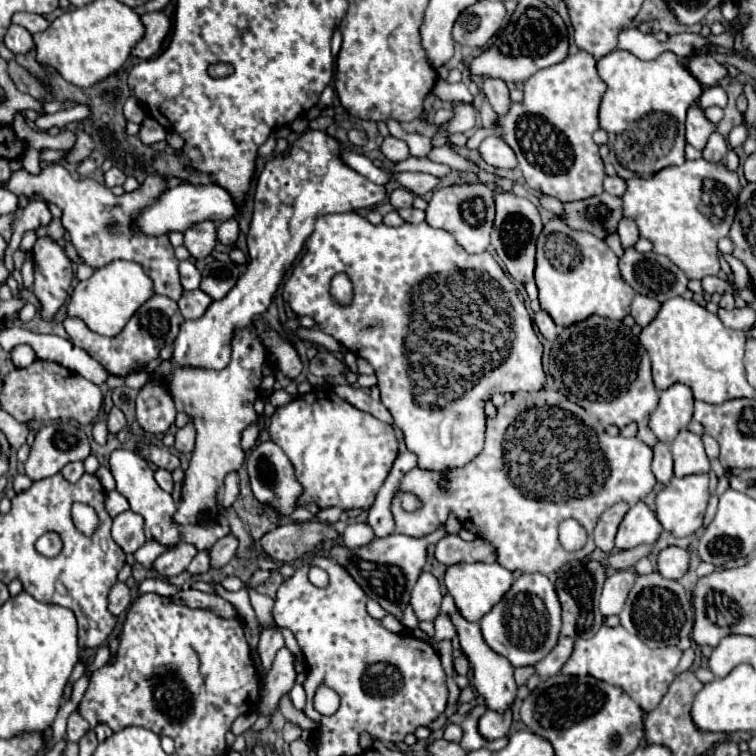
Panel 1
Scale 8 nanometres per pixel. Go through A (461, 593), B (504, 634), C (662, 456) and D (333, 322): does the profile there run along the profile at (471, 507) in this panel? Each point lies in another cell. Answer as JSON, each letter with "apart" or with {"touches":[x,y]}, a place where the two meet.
{"A":{"touches":[505,568]},"B":{"touches":[534,572]},"C":{"touches":[652,469]},"D":{"touches":[478,453]}}

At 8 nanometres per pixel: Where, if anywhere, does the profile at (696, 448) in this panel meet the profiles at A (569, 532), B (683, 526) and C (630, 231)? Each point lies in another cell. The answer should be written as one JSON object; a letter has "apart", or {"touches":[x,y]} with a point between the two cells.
{"A":"apart","B":{"touches":[689,474]},"C":"apart"}

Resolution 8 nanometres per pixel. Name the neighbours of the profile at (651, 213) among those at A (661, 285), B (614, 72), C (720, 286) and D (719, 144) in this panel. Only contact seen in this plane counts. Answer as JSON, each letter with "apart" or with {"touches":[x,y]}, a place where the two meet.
{"A":{"touches":[672,262]},"B":{"touches":[660,170]},"C":{"touches":[710,275]},"D":{"touches":[709,160]}}

